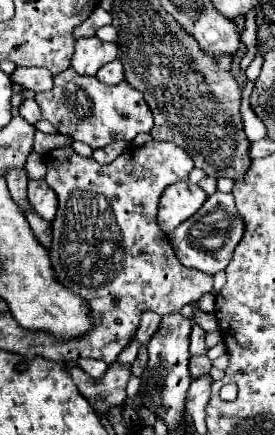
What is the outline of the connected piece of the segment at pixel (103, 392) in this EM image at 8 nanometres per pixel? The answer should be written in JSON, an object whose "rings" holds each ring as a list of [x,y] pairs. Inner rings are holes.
{"rings":[[[113,362],[109,364],[105,376],[97,382],[89,374],[85,374],[81,368],[73,366],[69,368],[71,378],[79,392],[91,402],[91,406],[105,418],[107,412],[115,406],[121,406],[125,402],[125,386],[131,376],[129,364]]]}

